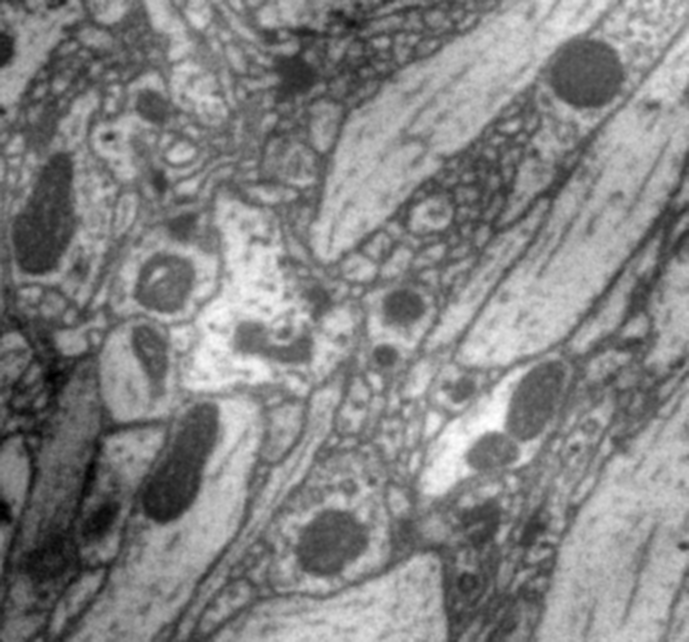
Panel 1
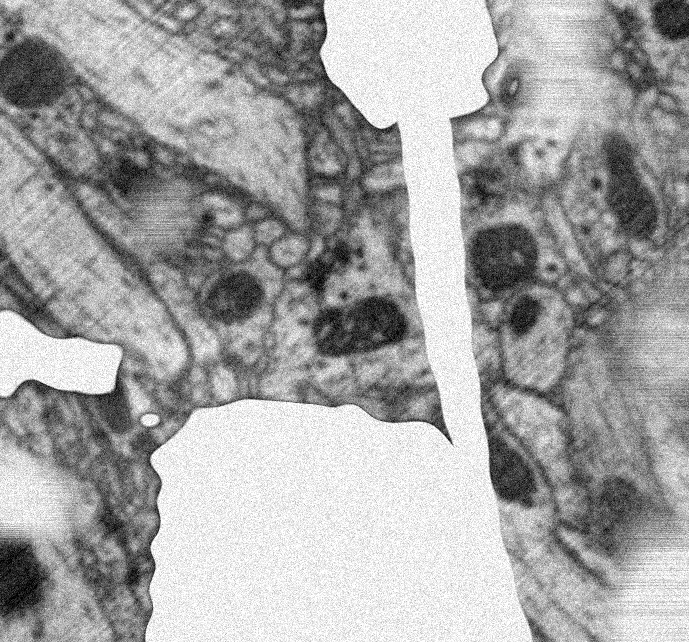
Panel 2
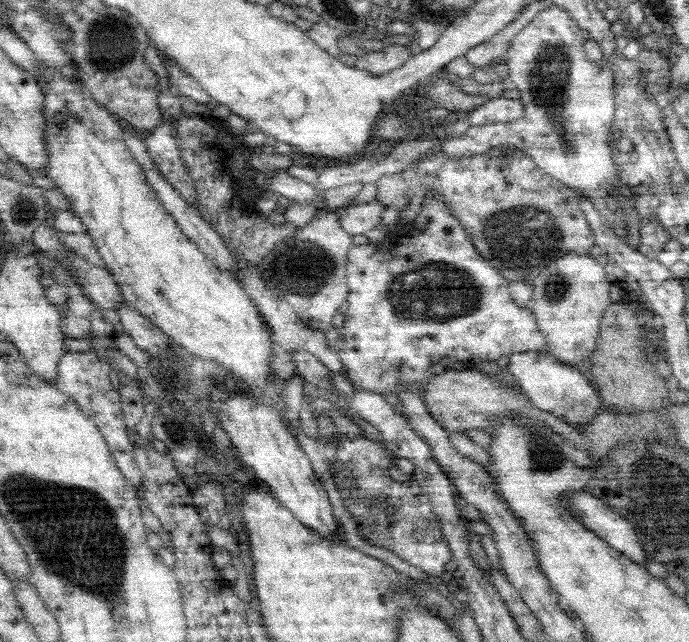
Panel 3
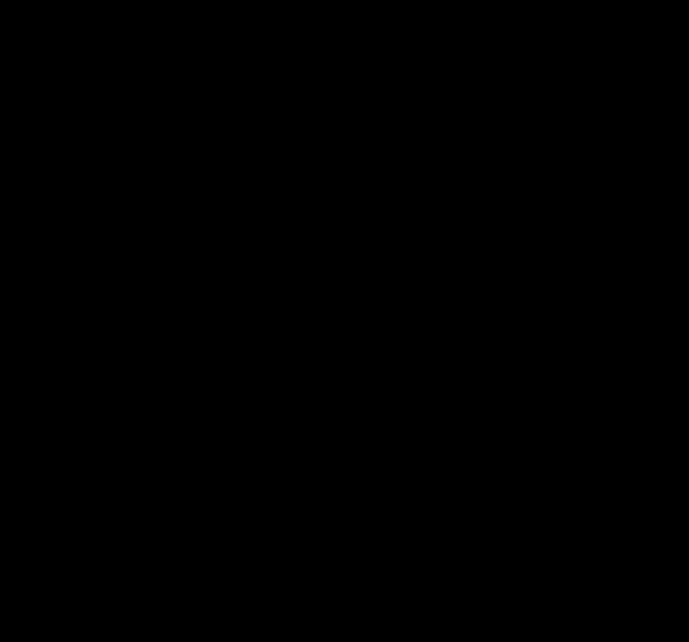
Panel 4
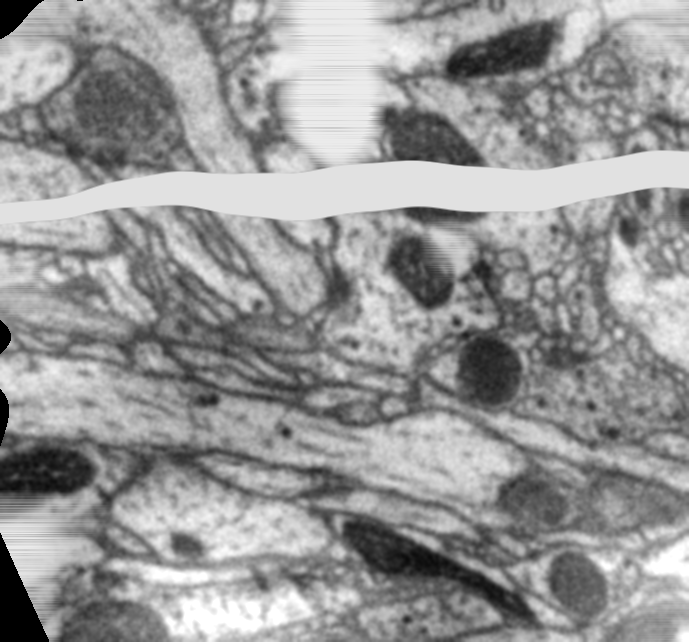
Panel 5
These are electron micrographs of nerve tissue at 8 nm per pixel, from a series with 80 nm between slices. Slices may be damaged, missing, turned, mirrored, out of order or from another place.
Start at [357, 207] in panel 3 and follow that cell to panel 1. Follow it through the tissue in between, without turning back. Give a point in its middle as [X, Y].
[356, 268]

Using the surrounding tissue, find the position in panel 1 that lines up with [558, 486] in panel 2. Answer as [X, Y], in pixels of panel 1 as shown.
[116, 510]

